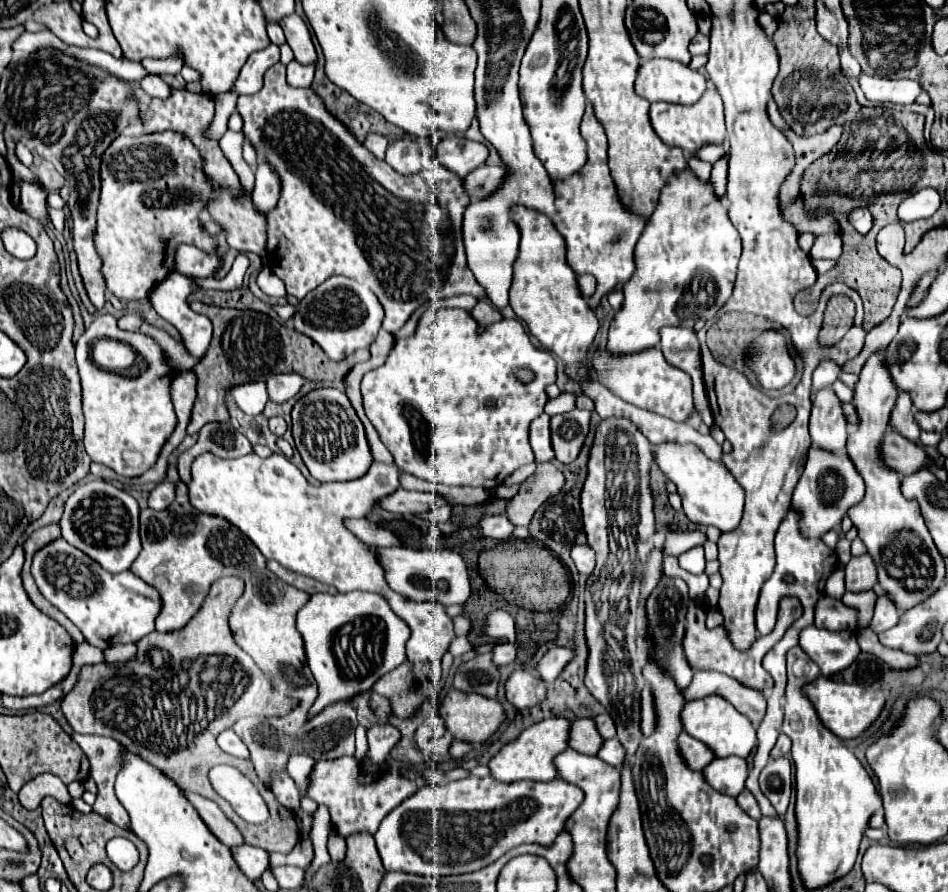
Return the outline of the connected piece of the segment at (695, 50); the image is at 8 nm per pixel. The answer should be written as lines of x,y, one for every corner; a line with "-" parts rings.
696,34
696,38
690,42
690,52
692,54
708,54
708,48
710,48
710,42
708,42
708,36
704,34

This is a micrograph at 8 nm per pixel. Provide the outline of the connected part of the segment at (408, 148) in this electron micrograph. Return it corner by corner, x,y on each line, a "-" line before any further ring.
410,136
394,140
386,148
386,162
394,166
394,170
398,170
400,174
416,174
418,170
422,170
418,142

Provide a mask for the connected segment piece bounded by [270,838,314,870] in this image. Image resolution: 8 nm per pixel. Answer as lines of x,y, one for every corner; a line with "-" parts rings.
301,838
290,854
272,854
270,856
270,864
272,866
290,864
290,866
298,866
298,868
305,870
311,864
313,858
314,850
311,841

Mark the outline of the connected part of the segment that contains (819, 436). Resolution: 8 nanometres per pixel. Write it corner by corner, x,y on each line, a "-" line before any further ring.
832,386
818,390
812,398
810,436
814,446
826,446
826,450
846,450
846,416

